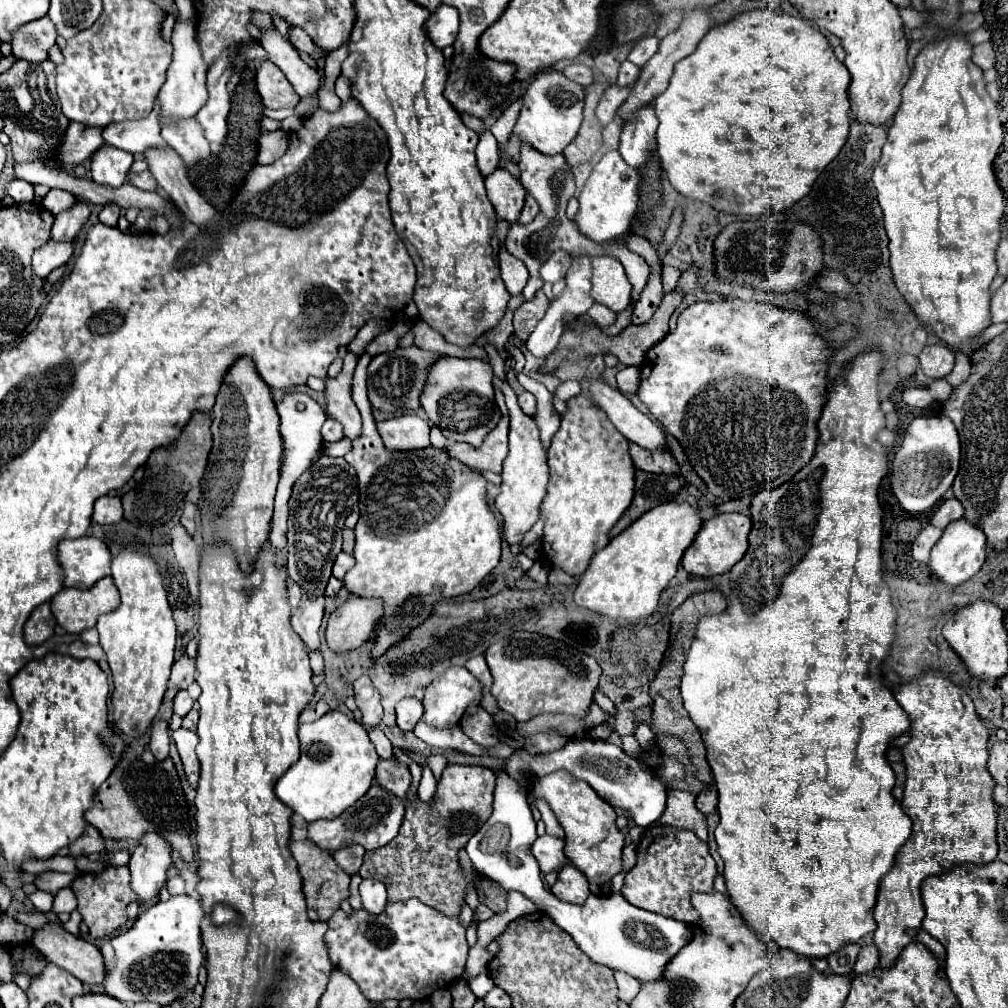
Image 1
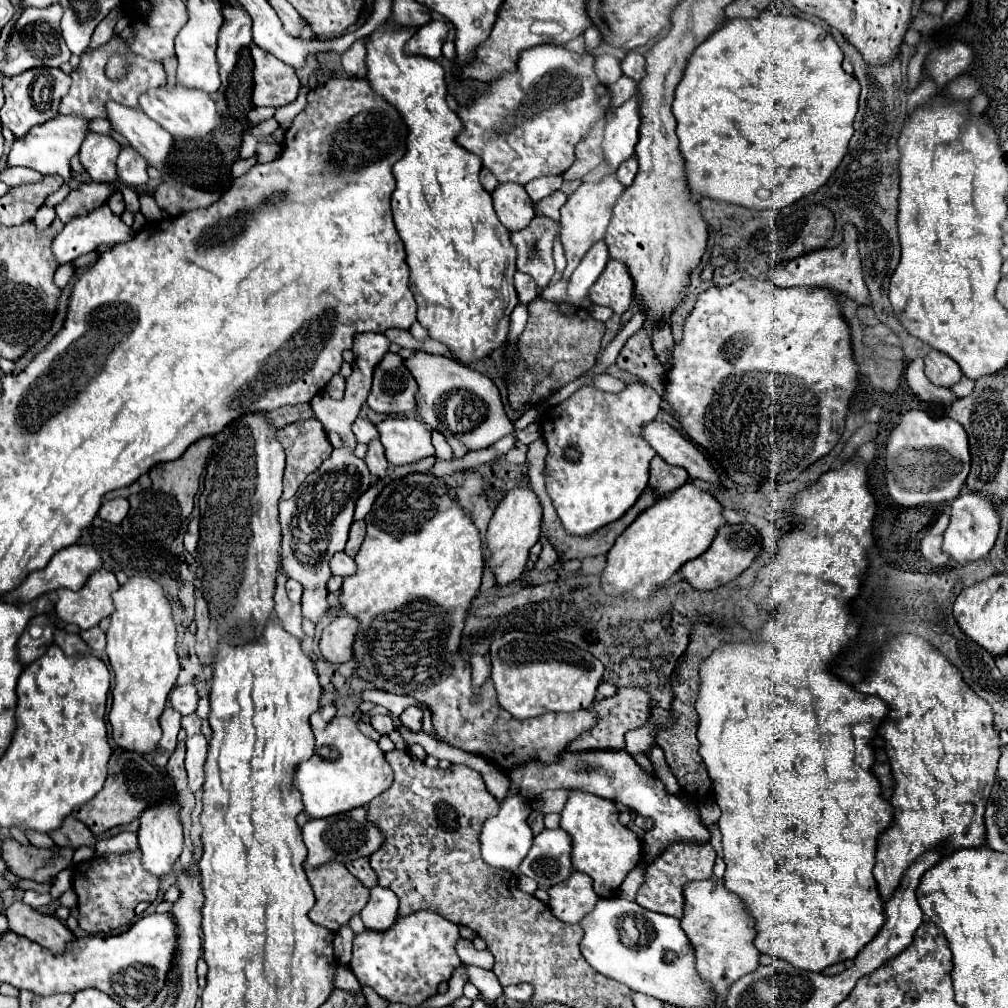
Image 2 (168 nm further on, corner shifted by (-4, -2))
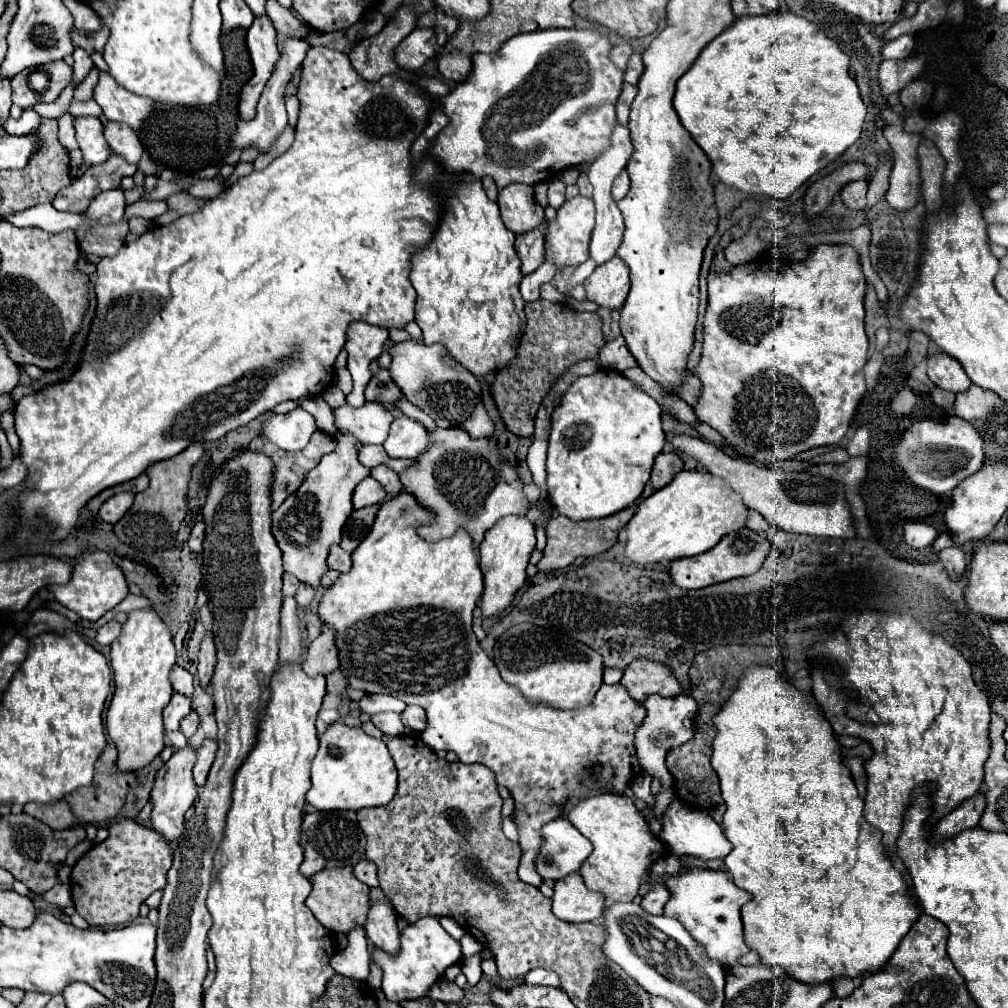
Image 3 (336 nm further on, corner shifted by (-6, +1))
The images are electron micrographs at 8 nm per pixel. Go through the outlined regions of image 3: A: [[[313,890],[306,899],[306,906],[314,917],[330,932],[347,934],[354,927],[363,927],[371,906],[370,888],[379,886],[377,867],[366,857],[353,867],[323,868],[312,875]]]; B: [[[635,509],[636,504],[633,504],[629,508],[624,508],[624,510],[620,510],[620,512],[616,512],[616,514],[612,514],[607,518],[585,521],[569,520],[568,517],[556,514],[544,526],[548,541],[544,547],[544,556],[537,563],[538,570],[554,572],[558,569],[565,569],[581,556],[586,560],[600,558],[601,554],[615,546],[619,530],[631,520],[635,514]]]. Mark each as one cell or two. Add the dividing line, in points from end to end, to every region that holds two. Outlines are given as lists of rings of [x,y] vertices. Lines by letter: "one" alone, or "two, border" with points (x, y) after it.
A: two, border (353, 867), (352, 872), (370, 887)
B: one

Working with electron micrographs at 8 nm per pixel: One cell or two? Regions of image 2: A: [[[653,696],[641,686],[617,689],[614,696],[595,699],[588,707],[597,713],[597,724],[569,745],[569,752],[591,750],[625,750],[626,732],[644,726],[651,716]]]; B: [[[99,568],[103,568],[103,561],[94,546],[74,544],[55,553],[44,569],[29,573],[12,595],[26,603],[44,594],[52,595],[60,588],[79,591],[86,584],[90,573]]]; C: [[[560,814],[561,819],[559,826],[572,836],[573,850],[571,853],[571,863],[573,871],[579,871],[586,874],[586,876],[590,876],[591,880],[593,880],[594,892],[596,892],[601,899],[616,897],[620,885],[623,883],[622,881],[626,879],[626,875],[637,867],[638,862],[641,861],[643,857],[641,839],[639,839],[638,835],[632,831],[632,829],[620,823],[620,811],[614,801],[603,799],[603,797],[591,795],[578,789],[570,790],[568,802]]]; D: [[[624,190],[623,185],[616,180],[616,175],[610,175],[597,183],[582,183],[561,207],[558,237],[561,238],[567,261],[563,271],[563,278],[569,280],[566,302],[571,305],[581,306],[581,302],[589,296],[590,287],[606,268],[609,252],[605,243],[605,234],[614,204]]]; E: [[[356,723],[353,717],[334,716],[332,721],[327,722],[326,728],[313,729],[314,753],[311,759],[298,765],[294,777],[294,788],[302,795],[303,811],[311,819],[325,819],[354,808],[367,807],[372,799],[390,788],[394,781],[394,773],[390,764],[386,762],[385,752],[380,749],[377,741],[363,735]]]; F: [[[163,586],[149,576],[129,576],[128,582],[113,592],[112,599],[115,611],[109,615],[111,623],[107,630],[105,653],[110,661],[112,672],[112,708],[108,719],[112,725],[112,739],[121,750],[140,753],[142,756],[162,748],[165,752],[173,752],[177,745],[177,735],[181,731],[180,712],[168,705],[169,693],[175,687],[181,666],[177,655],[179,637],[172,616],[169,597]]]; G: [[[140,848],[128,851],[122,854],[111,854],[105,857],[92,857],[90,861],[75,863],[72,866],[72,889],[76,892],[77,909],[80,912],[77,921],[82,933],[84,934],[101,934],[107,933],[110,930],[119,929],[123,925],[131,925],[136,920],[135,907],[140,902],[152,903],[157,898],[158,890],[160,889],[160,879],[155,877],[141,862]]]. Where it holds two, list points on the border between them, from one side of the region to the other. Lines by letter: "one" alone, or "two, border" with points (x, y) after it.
A: one
B: one
C: one
D: two, border (604, 240), (597, 240), (587, 250), (571, 272), (569, 279)
E: one
F: two, border (168, 705), (158, 720), (161, 730), (158, 742), (159, 747)
G: one

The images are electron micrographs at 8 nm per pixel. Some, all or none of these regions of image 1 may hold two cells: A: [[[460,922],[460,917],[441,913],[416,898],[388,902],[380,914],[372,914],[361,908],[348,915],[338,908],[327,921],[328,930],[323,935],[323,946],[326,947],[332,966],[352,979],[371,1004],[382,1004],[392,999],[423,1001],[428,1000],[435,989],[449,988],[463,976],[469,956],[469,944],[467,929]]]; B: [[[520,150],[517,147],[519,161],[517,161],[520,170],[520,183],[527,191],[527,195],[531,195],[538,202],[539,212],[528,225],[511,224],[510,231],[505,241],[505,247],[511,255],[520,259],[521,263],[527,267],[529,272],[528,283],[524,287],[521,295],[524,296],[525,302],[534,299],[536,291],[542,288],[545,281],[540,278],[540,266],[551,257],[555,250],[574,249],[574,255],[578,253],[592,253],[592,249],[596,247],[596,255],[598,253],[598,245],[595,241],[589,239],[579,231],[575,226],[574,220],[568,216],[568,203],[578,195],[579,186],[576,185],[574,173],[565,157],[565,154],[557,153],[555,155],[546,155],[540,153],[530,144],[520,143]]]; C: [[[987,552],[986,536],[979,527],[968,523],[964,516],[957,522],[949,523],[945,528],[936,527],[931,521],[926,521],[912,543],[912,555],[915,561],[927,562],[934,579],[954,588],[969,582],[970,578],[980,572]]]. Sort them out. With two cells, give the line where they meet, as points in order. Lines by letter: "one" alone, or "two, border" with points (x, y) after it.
A: one
B: one
C: two, border (944, 528), (941, 536), (930, 549), (928, 562)

